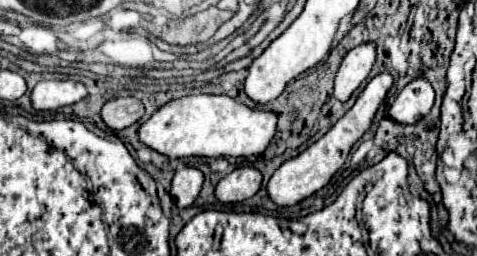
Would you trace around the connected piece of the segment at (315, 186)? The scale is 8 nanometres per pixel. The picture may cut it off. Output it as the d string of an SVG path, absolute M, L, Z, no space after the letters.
M382 73L382 75L376 75L366 87L364 91L358 95L354 107L322 137L318 139L314 145L310 145L306 151L302 151L298 157L294 159L288 159L284 161L276 173L270 177L268 181L268 195L270 199L280 205L280 207L288 207L288 205L296 205L300 203L302 199L314 195L316 191L320 191L332 177L334 173L344 165L352 145L370 129L372 125L372 119L380 107L380 103L384 101L388 89L392 87L392 75L390 73Z

